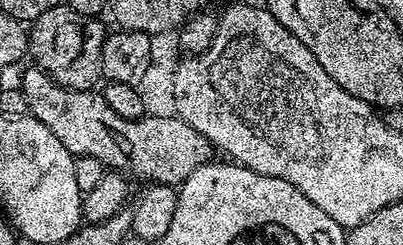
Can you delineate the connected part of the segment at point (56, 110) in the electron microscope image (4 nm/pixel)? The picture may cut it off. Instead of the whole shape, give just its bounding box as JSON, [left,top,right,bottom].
[21,67,212,185]

